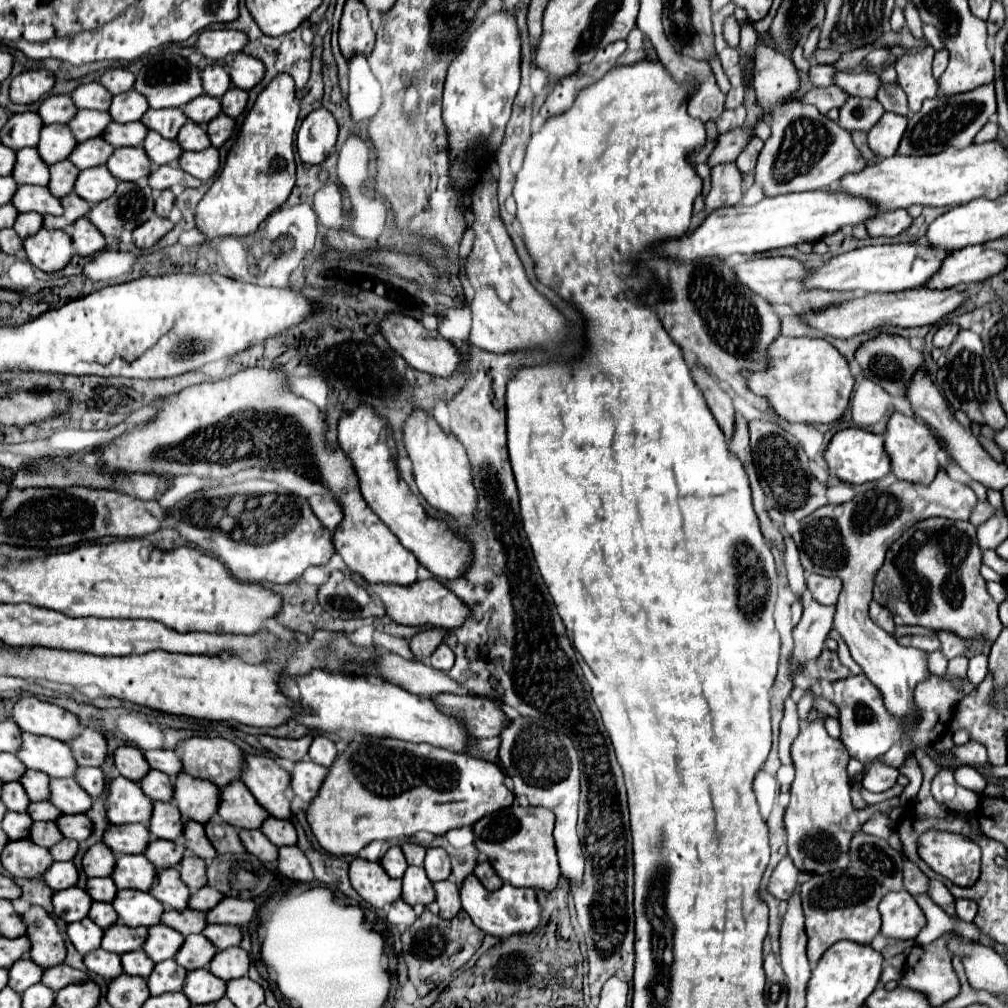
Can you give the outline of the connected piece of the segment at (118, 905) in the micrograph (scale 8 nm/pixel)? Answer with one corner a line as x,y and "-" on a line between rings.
132,889
118,891
112,905
114,905
116,913
120,915
120,923
124,923
128,927
158,925
162,913
166,911
164,903
154,899
150,893
132,891

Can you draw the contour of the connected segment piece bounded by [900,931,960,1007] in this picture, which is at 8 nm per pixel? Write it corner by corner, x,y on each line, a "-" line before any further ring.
950,931
950,933
944,933
940,939
936,939
930,945
914,945
914,949
910,951
906,965
904,965
904,975
900,979
900,985
912,987
916,991
924,991
928,997
932,997
934,1007
942,1007
946,1001
954,999
960,993
960,981
952,967
952,953
948,949
948,941
954,939
956,935
958,933

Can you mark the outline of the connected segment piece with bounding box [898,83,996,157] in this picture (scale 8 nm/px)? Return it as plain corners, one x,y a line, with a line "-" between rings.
988,83
984,87
978,87
968,93
952,95
952,97
934,97
924,101
924,107
920,113
914,113
910,121
910,133
906,133
898,155
936,155
944,151
946,147
968,147
974,139
974,135
994,117
996,113
996,93
994,83

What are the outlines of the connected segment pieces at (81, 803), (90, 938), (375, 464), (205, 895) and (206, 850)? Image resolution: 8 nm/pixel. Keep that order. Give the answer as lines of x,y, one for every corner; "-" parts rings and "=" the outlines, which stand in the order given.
52,779
50,801
64,813
86,813
92,797
76,783
76,779
=
82,919
78,923
70,923
66,931
80,955
88,955
90,951
98,949
100,941
104,937
104,929
98,927
92,919
=
360,403
358,409
350,415
342,415
338,421
338,443
342,451
352,459
360,491
368,507
390,527
390,531
400,539
400,543
410,549
416,559
436,577
456,579
468,567
472,559
472,549
466,539
456,537
444,521
430,519
418,497
410,491
396,467
396,441
392,437
392,429
388,421
378,415
368,403
=
202,887
200,891
194,891
190,897
188,907
196,909
196,911
210,911
212,907
216,907
220,901
224,899
224,895
220,891
216,891
214,887
=
188,821
184,827
184,839
186,839
186,847
190,851
194,851
198,857
202,857
204,861
212,861
218,853
212,847
212,843
206,839
204,833
204,825
196,823
196,821

